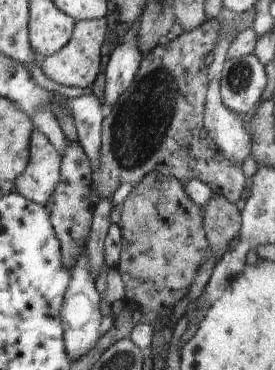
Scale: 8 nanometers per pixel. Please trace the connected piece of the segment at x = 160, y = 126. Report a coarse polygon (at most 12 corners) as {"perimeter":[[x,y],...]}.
{"perimeter":[[219,21],[164,40],[106,110],[99,200],[157,172],[238,202],[203,125]]}

